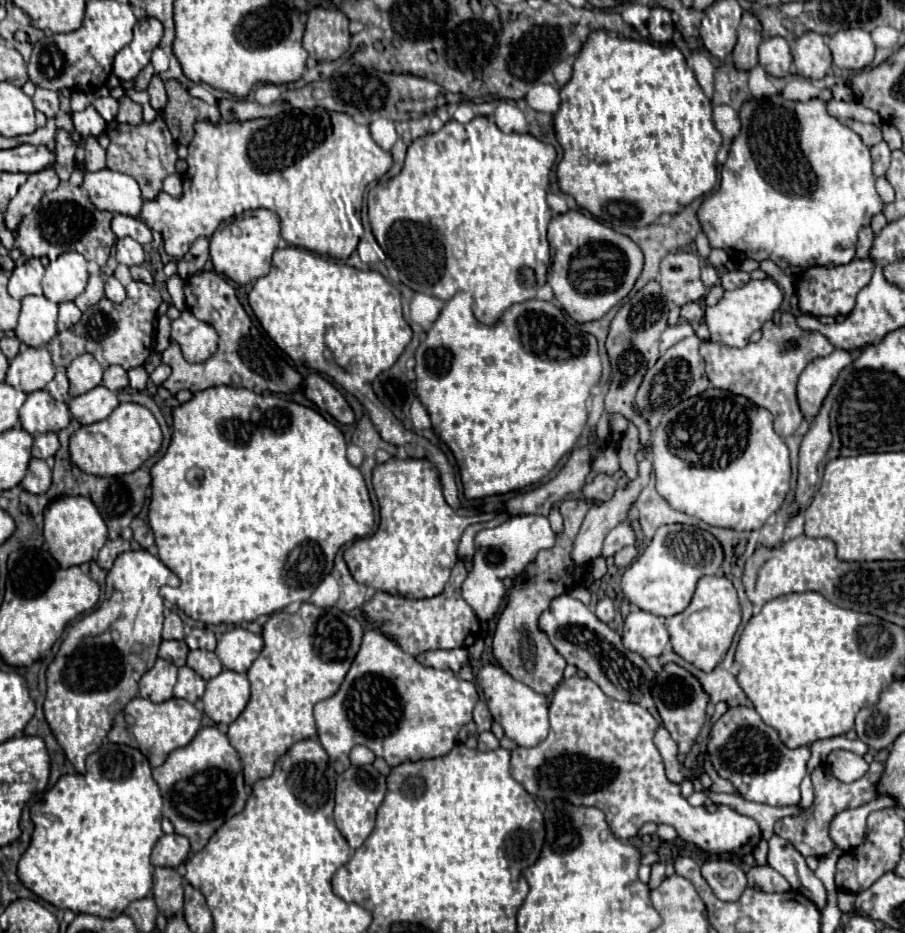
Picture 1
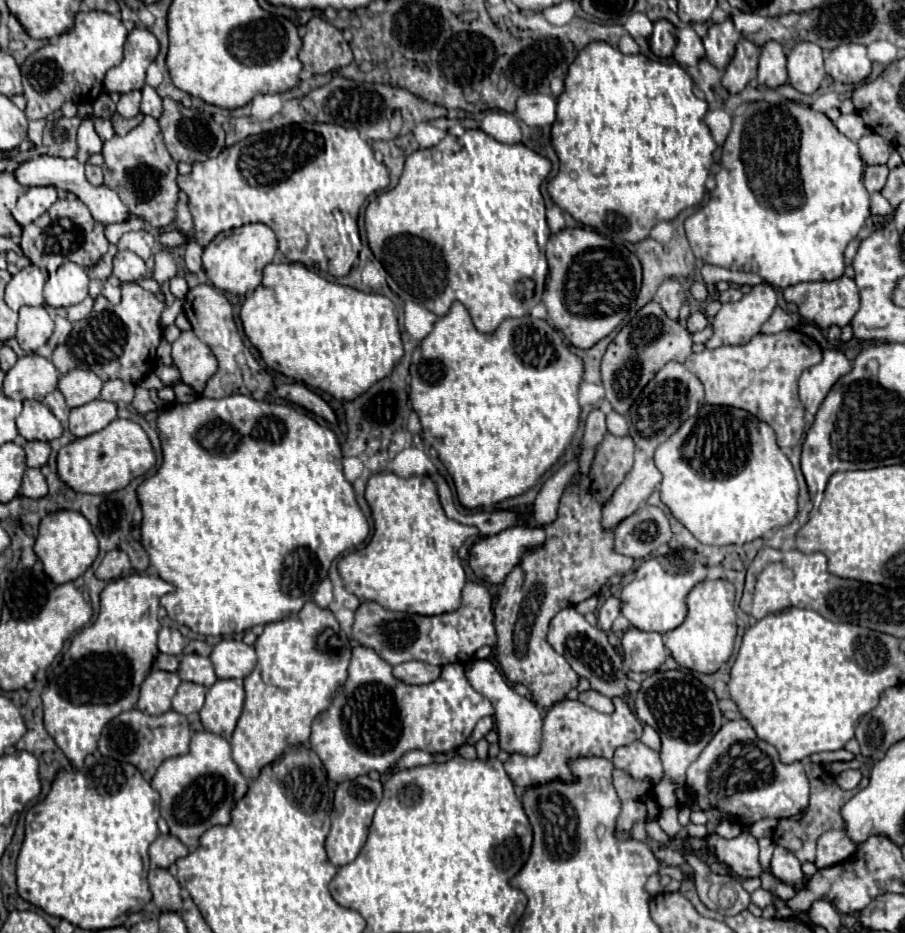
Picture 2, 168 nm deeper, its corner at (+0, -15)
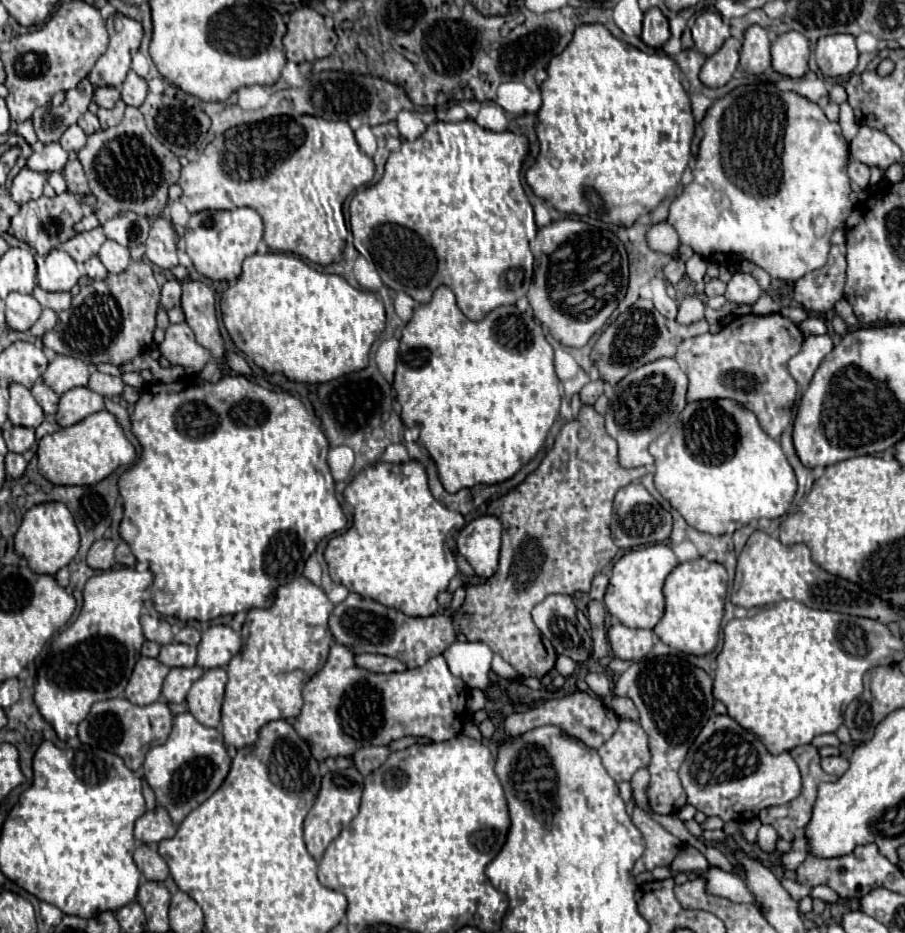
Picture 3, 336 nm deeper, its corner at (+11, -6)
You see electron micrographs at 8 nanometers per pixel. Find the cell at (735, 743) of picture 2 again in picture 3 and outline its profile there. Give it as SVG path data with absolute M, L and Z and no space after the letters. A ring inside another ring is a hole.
M713 715L705 723L705 727L693 741L693 745L679 769L679 779L687 793L689 805L693 805L697 811L701 811L705 815L717 815L723 821L729 821L729 819L743 821L743 819L757 817L761 809L785 805L801 793L801 775L799 775L799 769L797 769L797 763L793 761L793 757L789 753L771 755L765 749L765 745L751 731L743 729L729 715Z

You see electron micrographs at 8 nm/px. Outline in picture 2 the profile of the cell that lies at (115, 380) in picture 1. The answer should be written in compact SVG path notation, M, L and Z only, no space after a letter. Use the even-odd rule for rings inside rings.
M108 380L104 382L102 386L102 400L108 400L108 402L124 402L124 404L130 404L132 398L134 398L134 384L126 384L122 380Z

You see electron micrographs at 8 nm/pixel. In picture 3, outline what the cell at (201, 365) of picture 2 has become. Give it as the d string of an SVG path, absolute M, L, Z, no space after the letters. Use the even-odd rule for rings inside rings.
M187 323L169 325L165 329L165 341L159 349L171 365L181 365L191 375L199 373L211 361L211 353L195 341Z

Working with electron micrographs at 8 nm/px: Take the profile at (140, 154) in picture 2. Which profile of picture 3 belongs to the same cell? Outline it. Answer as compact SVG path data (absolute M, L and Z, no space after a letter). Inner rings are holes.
M137 107L125 109L125 119L109 129L87 137L87 145L79 151L89 189L97 197L97 219L109 221L117 213L133 211L149 219L157 219L167 205L167 189L179 179L179 159L157 141L145 127L145 119Z

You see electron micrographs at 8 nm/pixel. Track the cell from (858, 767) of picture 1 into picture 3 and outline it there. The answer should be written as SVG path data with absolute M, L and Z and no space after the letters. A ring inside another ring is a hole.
M825 757L821 759L821 767L825 773L841 777L849 769L849 761L845 757Z

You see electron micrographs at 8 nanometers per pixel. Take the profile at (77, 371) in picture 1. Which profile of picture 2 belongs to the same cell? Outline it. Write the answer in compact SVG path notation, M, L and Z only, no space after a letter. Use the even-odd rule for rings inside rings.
M74 368L60 378L58 390L64 394L66 404L70 408L76 408L76 406L82 406L82 404L96 400L100 396L102 380L90 370Z

